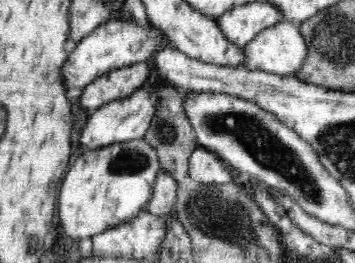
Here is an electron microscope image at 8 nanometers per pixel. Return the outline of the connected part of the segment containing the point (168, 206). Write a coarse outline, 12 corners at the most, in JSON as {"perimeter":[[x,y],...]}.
{"perimeter":[[159,168],[150,201],[150,214],[174,214],[177,183]]}

